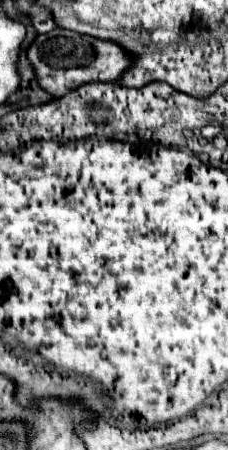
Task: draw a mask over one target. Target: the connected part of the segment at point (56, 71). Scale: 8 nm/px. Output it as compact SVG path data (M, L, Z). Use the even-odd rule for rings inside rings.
M52 29L46 35L36 35L36 39L26 49L26 57L34 67L38 85L52 97L60 97L66 91L90 83L90 81L116 81L122 69L130 67L132 57L110 41L100 41L90 35L80 35L68 29Z

